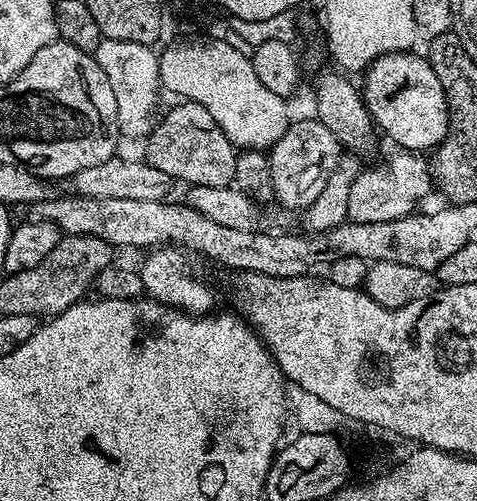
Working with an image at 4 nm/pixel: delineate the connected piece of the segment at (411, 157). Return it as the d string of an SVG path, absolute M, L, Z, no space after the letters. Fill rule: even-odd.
M395 152L387 166L380 170L364 169L349 188L348 212L352 222L377 224L408 217L415 206L430 190L433 190L433 175L426 157L415 152ZM424 158L424 159L423 159ZM415 206L415 207L414 207Z

